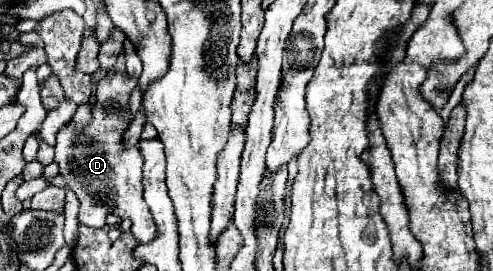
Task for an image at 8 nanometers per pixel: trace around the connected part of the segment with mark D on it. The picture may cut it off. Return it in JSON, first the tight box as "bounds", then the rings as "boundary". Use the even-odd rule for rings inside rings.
{"bounds":[56,74,156,244],"boundary":[[[110,74],[106,78],[102,78],[96,86],[96,104],[92,108],[92,124],[86,126],[86,130],[82,134],[78,134],[74,130],[72,124],[64,126],[64,130],[60,130],[58,138],[56,138],[56,162],[60,166],[60,174],[66,178],[66,182],[70,184],[70,188],[76,192],[78,200],[80,200],[80,222],[84,226],[94,226],[94,224],[102,224],[104,226],[104,218],[106,218],[106,206],[112,206],[110,212],[116,214],[122,220],[132,220],[132,234],[136,238],[138,244],[150,244],[156,238],[156,224],[154,218],[148,210],[148,206],[144,206],[144,198],[142,198],[142,154],[138,148],[124,148],[120,146],[120,134],[124,134],[124,130],[128,128],[132,116],[128,110],[128,96],[132,92],[132,88],[138,84],[136,78],[128,76],[128,74]]]}

